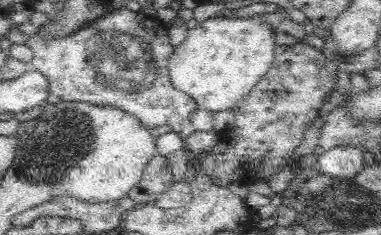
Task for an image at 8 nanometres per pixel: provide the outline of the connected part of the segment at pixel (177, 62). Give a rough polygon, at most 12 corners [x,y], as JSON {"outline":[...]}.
{"outline":[[257,17],[188,29],[168,69],[198,107],[234,107],[279,46]]}

